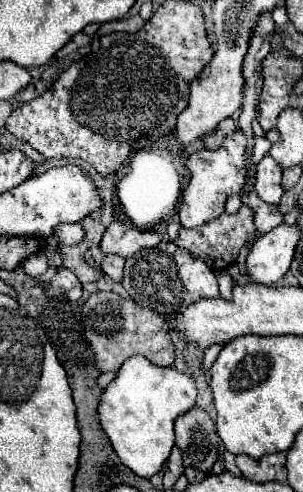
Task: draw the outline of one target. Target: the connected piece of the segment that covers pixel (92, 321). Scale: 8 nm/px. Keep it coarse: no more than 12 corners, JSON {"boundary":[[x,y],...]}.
{"boundary":[[91,293],[81,325],[97,371],[173,363],[167,315]]}

